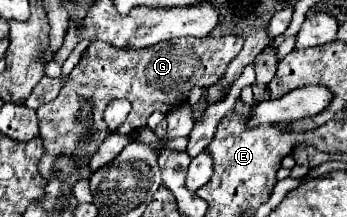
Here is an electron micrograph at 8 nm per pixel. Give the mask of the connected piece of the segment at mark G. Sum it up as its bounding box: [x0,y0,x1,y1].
[38,36,244,180]

